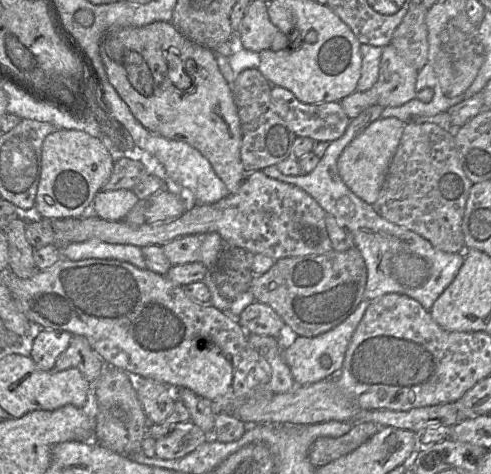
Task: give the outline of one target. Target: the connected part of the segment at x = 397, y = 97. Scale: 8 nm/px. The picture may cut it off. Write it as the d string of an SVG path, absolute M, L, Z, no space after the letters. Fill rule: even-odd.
M389 44L383 48L377 82L367 91L355 91L342 99L343 110L353 119L373 105L383 108L401 106L415 97L418 73L419 70Z

